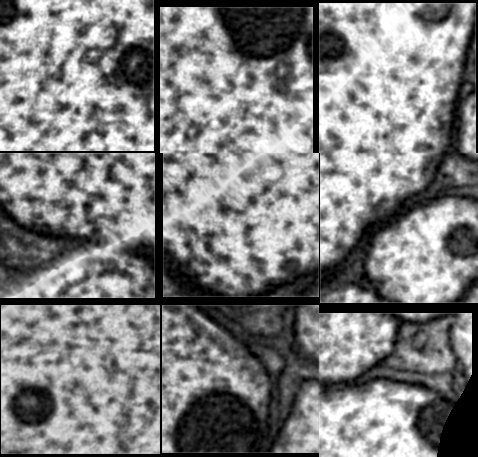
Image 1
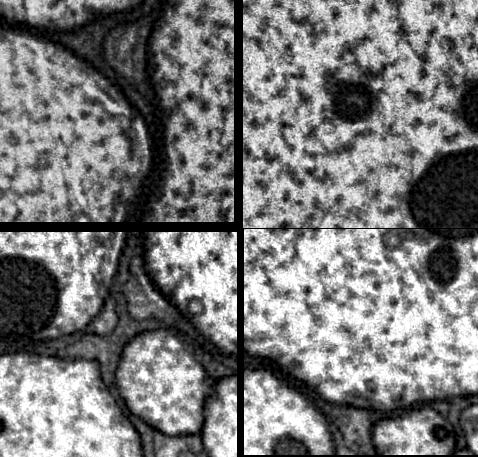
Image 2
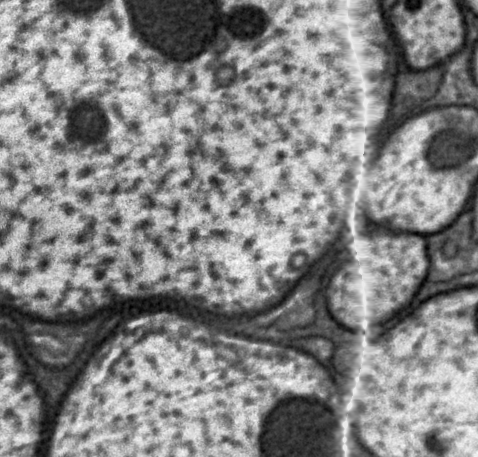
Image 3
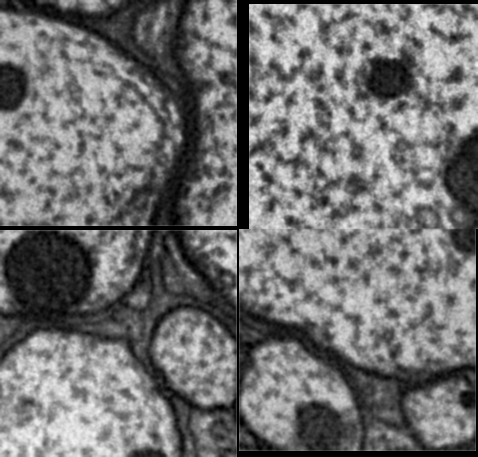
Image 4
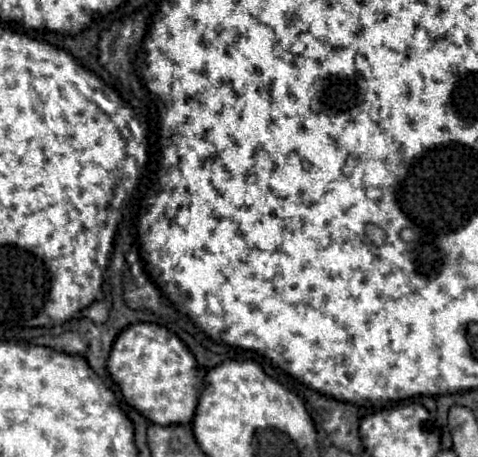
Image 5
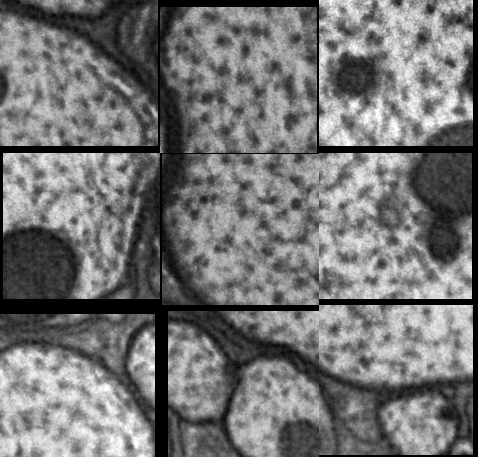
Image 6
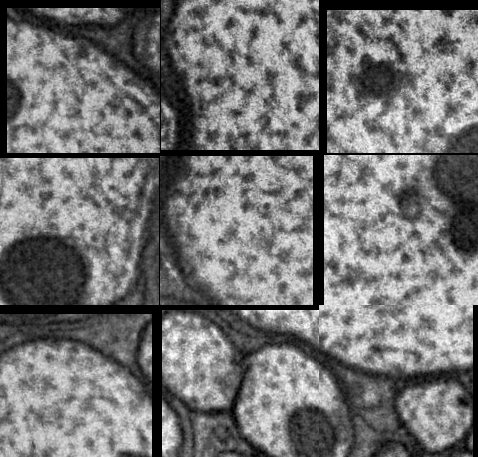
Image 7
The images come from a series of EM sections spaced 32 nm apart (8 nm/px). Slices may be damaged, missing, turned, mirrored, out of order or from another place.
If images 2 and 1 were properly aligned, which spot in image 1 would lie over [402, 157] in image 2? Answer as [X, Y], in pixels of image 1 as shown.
[205, 47]

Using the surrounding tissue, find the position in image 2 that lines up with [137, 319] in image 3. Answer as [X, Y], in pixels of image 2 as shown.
[144, 131]

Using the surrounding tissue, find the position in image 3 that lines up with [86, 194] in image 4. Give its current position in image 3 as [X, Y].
[224, 405]

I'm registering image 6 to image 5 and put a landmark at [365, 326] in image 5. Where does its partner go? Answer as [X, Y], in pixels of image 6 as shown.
[382, 313]

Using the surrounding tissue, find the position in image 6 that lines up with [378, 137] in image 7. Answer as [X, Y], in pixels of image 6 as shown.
[356, 134]

